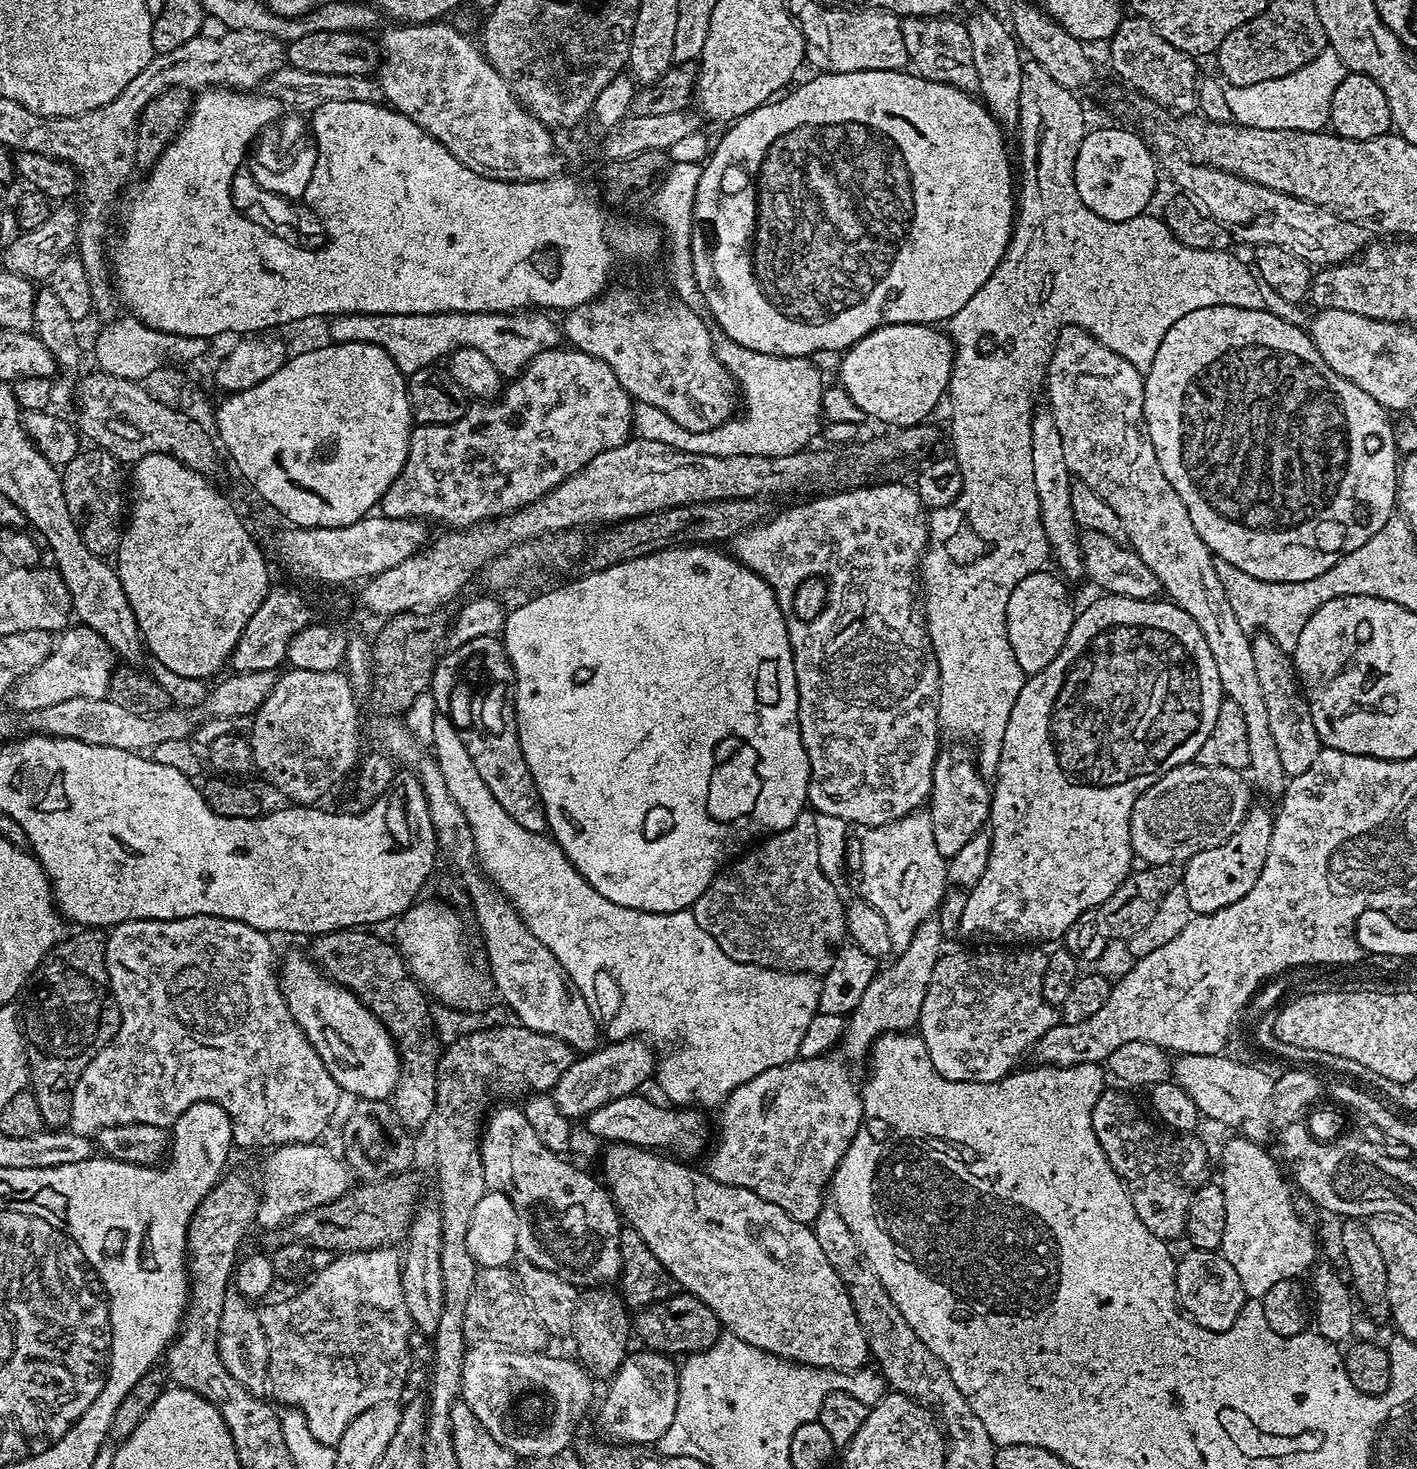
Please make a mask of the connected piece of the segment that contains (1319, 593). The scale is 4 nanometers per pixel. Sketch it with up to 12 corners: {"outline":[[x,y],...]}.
{"outline":[[1348,557],[1311,581],[1266,582],[1230,562],[1215,573],[1247,634],[1278,638],[1348,588]]}

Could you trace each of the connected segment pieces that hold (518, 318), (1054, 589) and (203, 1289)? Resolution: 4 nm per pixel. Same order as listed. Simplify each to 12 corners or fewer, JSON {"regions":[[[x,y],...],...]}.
{"regions":[[[463,312],[460,347],[501,377],[525,371],[562,332],[548,314]],[[1029,572],[1006,603],[1006,630],[1025,674],[1063,650],[1069,585]],[[225,1173],[189,1224],[189,1305],[166,1356],[179,1387],[235,1403],[218,1352],[236,1230],[259,1195]]]}

